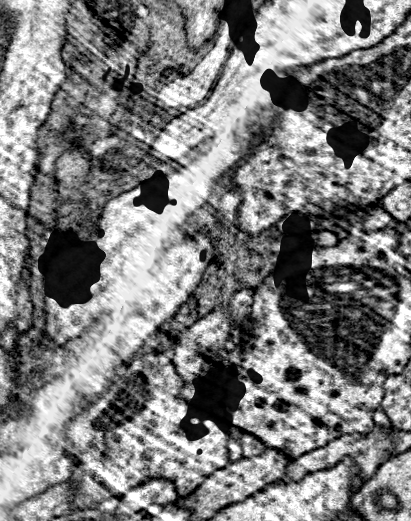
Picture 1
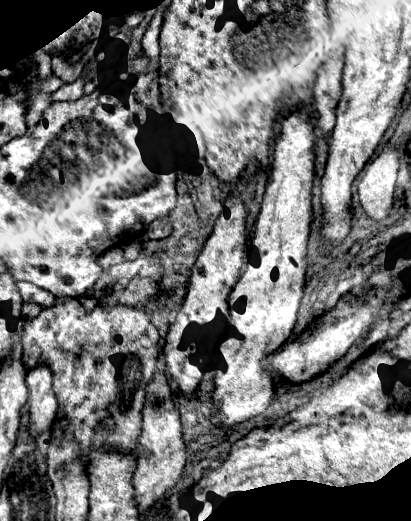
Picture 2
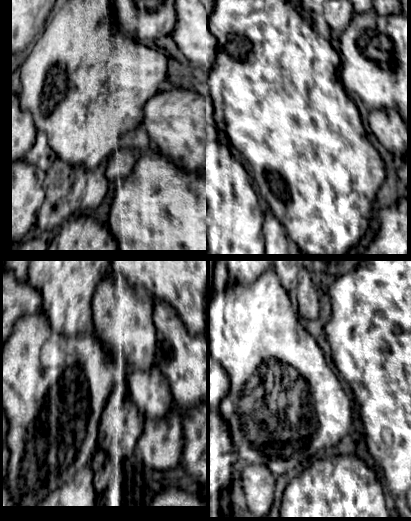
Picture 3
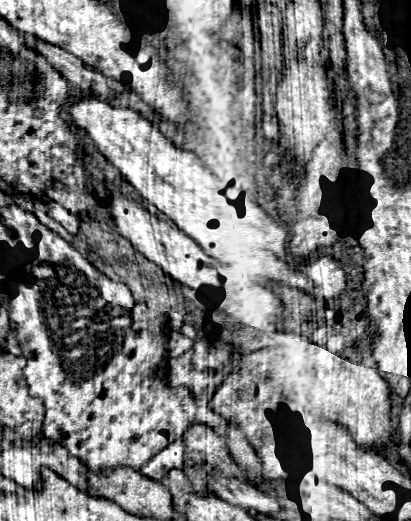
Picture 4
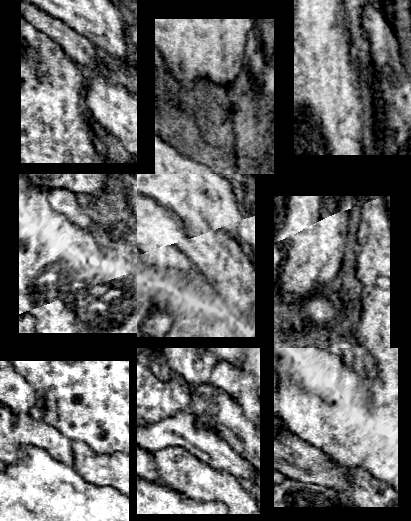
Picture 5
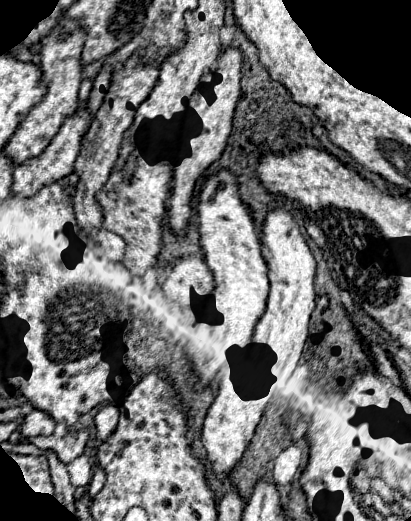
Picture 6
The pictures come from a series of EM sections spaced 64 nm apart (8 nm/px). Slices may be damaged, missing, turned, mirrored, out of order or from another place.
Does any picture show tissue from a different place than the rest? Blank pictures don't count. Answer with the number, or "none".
3

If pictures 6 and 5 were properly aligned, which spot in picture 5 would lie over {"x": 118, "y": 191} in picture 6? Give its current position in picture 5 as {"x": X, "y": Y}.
{"x": 203, "y": 364}

